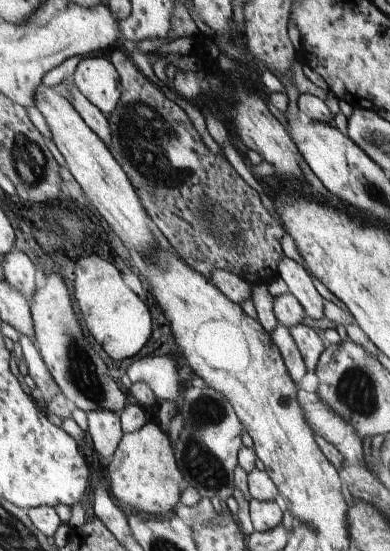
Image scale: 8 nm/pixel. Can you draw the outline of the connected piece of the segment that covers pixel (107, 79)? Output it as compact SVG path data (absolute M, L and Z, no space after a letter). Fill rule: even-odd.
M100 54L83 57L73 75L74 84L81 94L108 116L122 98L117 67Z

